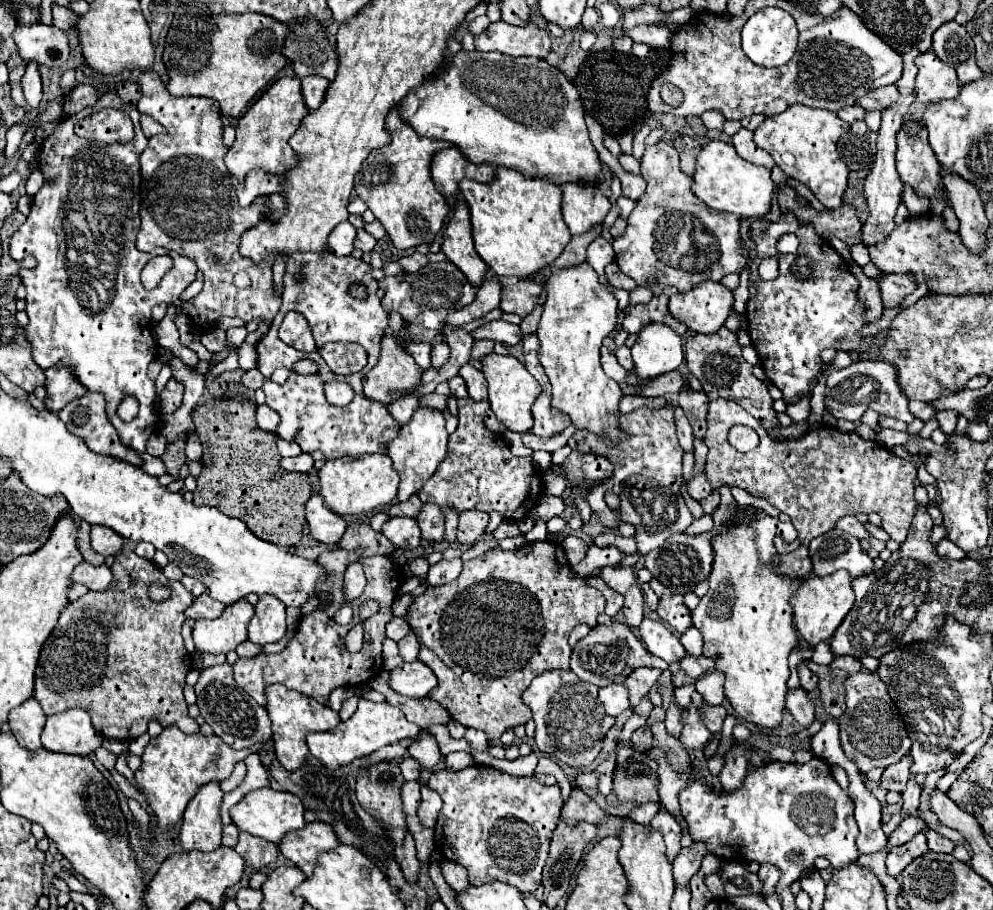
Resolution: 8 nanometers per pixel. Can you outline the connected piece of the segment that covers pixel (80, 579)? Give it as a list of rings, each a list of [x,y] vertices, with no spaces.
[[[84,561],[84,563],[80,563],[80,565],[74,567],[70,579],[74,583],[86,585],[92,591],[104,591],[104,587],[110,587],[112,575],[110,575],[110,569],[106,565],[94,567],[94,565],[90,565],[90,563]]]

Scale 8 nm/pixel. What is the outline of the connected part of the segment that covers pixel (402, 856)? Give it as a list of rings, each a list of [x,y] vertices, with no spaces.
[[[406,831],[406,837],[404,837],[402,845],[394,845],[394,855],[396,855],[396,861],[400,863],[402,873],[406,875],[406,879],[416,883],[420,863],[416,859],[416,847],[414,847],[414,839],[412,839],[410,831]]]

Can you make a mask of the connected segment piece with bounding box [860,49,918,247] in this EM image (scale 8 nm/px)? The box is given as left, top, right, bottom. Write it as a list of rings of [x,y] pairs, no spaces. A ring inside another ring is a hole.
[[[914,49],[914,51],[908,51],[908,53],[904,55],[904,73],[902,73],[902,77],[900,77],[898,83],[896,83],[900,97],[898,97],[898,101],[896,101],[894,105],[886,107],[886,109],[882,111],[882,123],[880,123],[878,139],[876,139],[876,147],[878,147],[878,149],[876,149],[876,157],[874,157],[874,167],[872,167],[870,175],[868,175],[866,181],[864,181],[864,195],[866,195],[866,203],[868,203],[870,215],[868,215],[868,219],[864,221],[864,225],[862,225],[862,229],[860,229],[860,241],[862,241],[862,245],[866,245],[866,247],[876,245],[878,241],[884,241],[884,239],[890,235],[890,231],[896,227],[894,215],[896,215],[896,207],[898,207],[898,203],[900,203],[900,193],[902,193],[904,187],[902,187],[902,179],[900,179],[900,175],[898,175],[898,171],[896,171],[896,161],[894,161],[896,143],[894,143],[894,139],[896,139],[896,133],[898,133],[898,129],[900,129],[900,125],[902,125],[902,117],[906,115],[908,107],[914,103],[914,93],[912,93],[912,89],[914,89],[914,79],[916,79],[916,73],[918,73],[918,69],[914,67],[914,57],[916,57],[916,55],[918,55],[916,49]]]

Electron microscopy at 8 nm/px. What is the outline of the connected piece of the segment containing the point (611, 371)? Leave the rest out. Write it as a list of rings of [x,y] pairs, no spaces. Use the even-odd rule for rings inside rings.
[[[602,347],[600,353],[602,353],[602,369],[604,369],[604,373],[606,373],[608,377],[612,377],[612,379],[618,381],[618,383],[622,383],[624,379],[630,377],[630,373],[626,373],[626,369],[620,367],[620,363],[616,361],[616,355],[614,355],[612,351],[608,351],[606,347]]]

